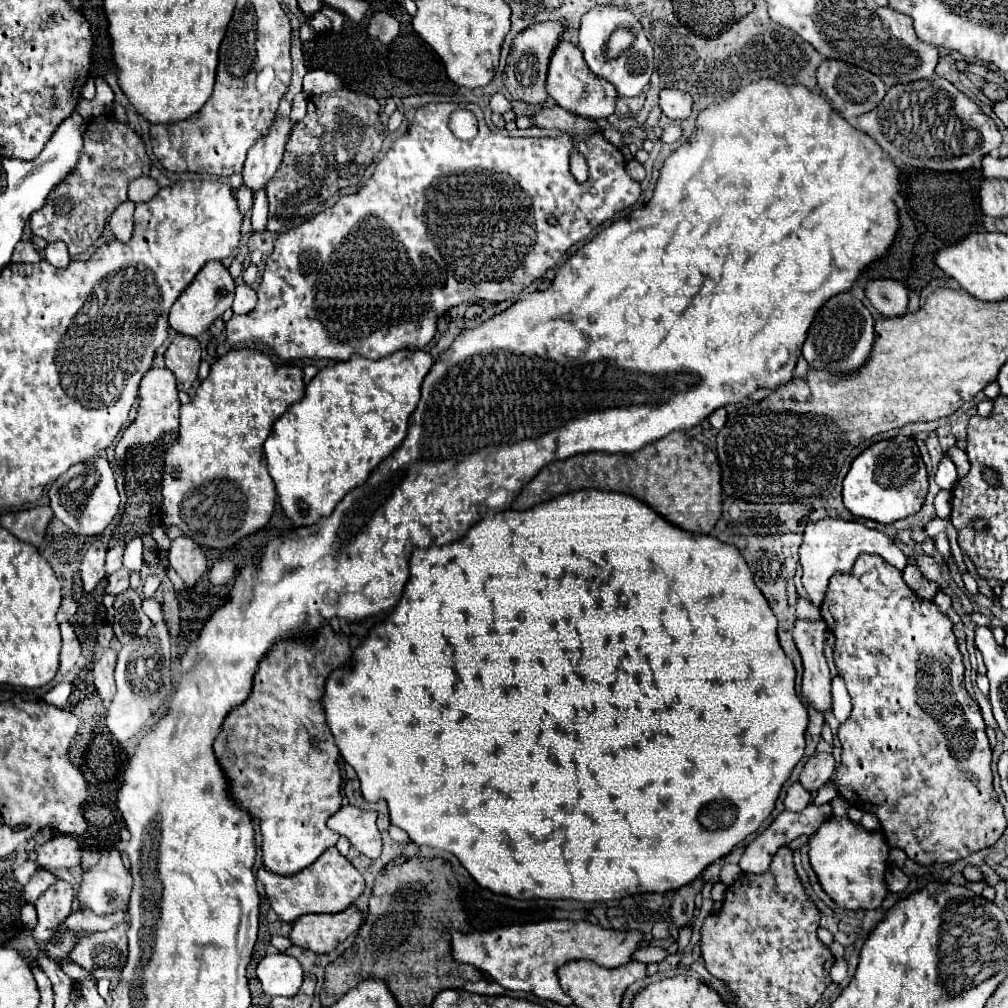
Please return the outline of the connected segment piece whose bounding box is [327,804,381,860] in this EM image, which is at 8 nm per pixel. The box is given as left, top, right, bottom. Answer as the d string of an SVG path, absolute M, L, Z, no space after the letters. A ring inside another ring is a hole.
M349 804L331 816L327 820L327 826L337 834L347 836L351 846L355 846L367 858L375 860L381 854L381 834L377 830L375 820L375 812L359 810Z

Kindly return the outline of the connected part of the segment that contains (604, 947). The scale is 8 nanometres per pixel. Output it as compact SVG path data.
M543 920L533 924L513 924L493 928L487 932L469 934L451 932L451 950L455 960L471 964L491 976L507 990L531 992L539 998L571 1004L571 998L559 985L557 970L569 960L593 960L603 968L619 968L631 962L635 950L643 946L643 932L639 930L613 930L587 920Z

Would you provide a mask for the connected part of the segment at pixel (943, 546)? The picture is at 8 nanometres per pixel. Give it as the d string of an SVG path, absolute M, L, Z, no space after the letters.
M937 534L937 536L933 538L933 542L935 542L935 548L937 548L937 552L939 552L939 556L941 556L943 564L945 564L945 566L949 566L951 550L949 550L949 540L947 540L947 534Z

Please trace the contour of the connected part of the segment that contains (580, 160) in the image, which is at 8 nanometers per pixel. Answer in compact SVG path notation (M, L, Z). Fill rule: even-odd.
M573 150L570 158L570 171L579 183L583 183L588 178L588 166L582 154Z

